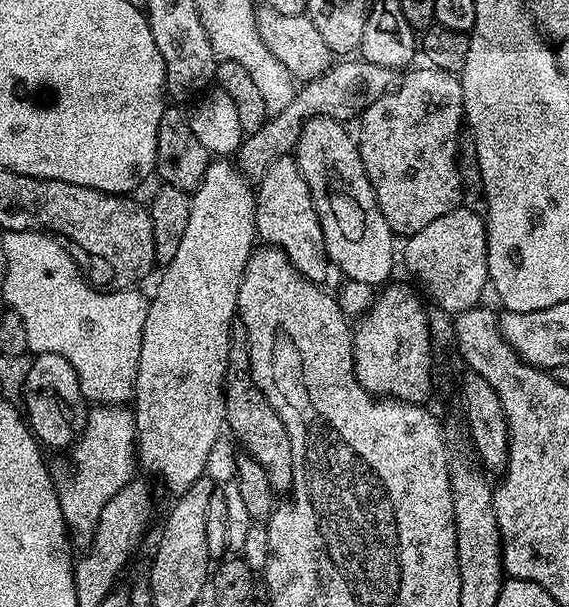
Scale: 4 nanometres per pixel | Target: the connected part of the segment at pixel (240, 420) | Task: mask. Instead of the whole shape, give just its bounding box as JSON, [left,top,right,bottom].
[226,320,294,492]

